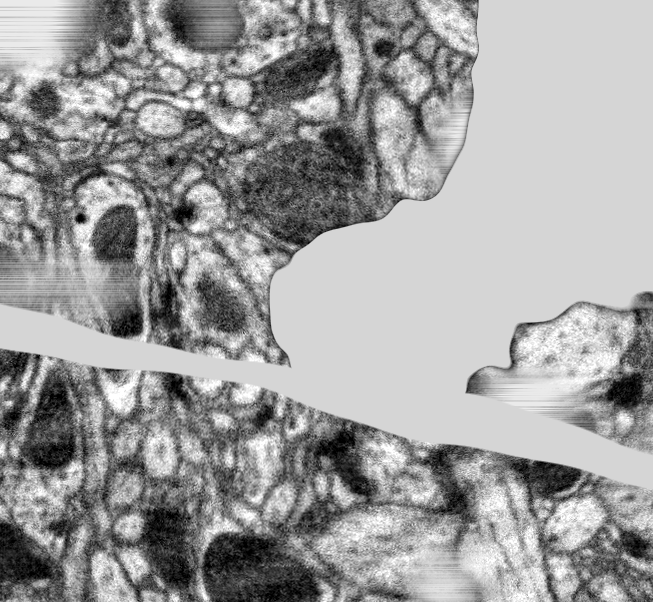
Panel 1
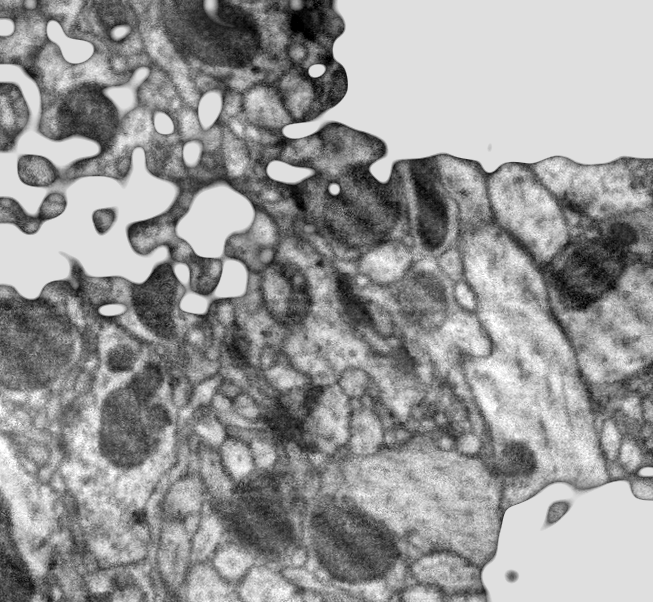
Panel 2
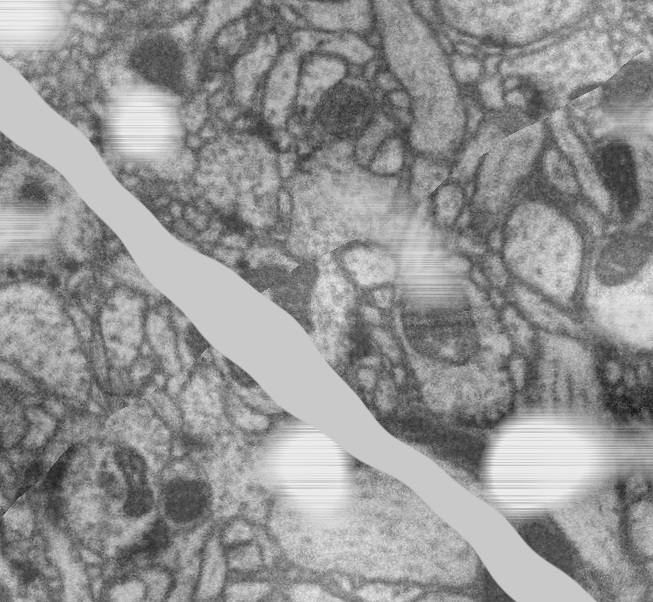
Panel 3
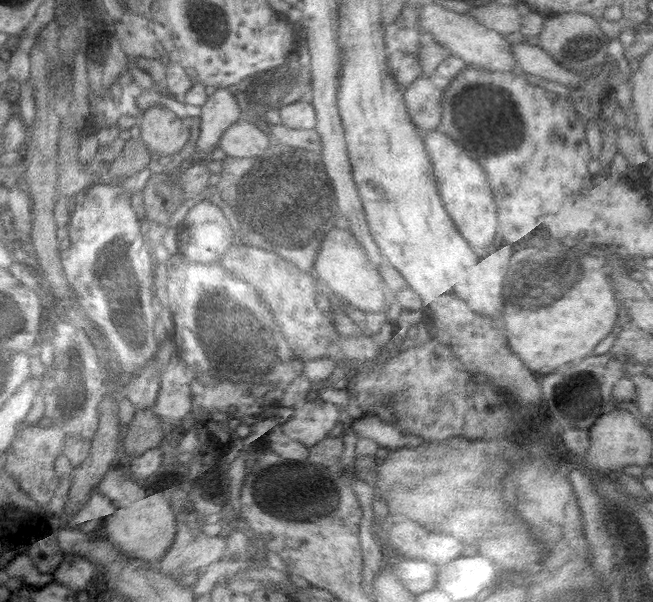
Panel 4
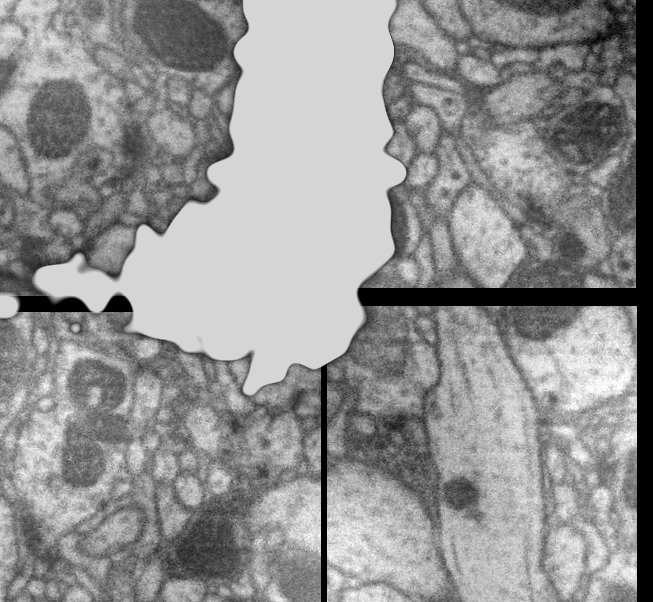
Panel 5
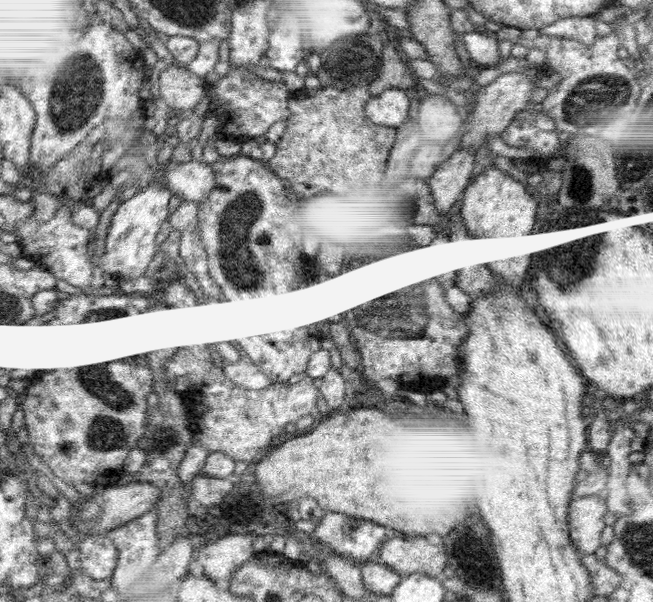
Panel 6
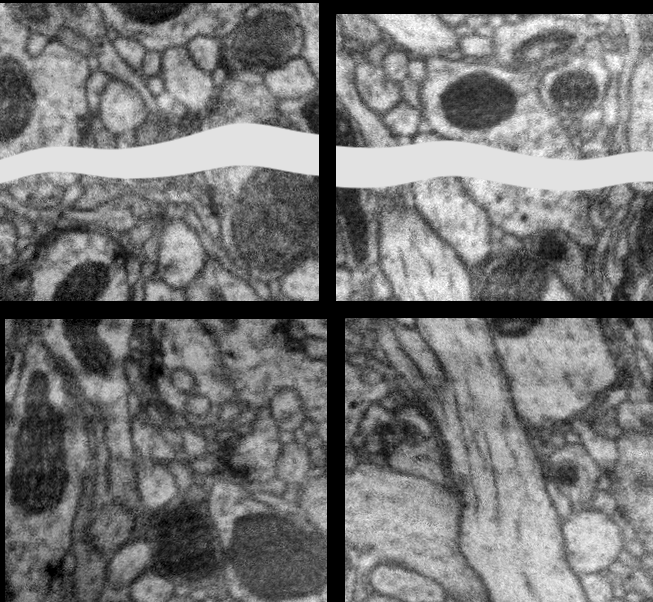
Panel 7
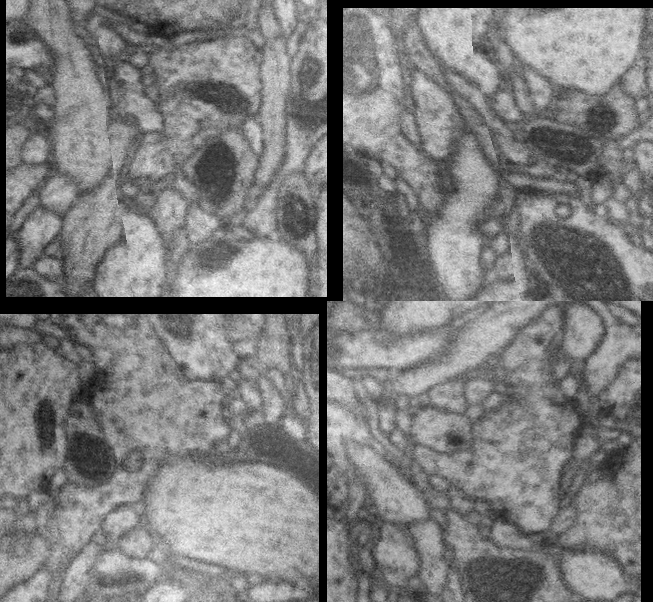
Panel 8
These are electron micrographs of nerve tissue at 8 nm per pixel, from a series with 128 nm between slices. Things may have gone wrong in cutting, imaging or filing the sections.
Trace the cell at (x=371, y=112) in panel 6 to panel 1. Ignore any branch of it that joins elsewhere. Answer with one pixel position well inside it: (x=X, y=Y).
(x=323, y=105)

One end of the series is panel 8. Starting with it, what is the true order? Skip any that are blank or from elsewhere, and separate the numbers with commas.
8, 3, 6, 5, 2, 7, 1, 4

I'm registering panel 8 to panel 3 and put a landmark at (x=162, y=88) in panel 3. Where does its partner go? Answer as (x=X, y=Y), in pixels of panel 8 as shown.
(x=456, y=364)

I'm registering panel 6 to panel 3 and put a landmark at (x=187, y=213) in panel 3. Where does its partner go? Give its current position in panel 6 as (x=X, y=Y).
(x=181, y=134)

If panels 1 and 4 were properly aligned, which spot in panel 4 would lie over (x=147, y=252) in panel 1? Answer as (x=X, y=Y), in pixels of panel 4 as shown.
(x=145, y=284)

